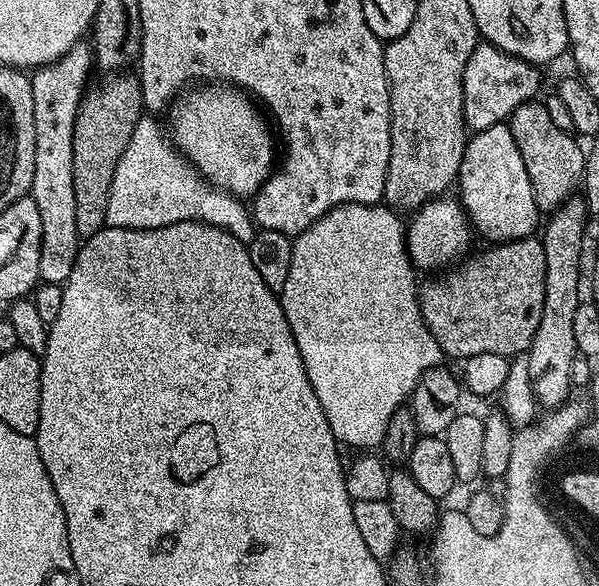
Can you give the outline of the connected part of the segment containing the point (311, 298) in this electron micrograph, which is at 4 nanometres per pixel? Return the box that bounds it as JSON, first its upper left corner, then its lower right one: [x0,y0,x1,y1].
[280,204,444,447]

